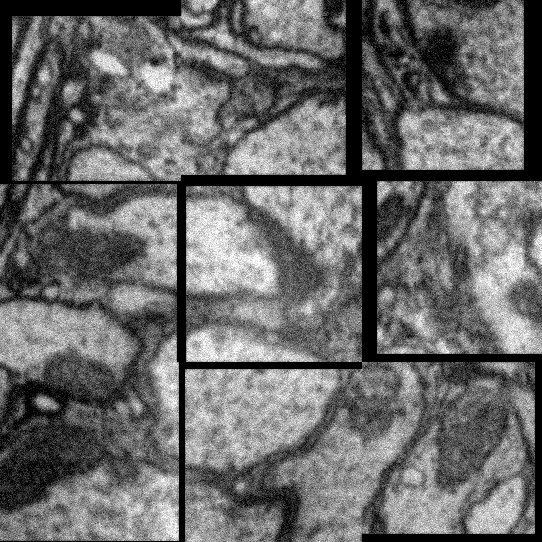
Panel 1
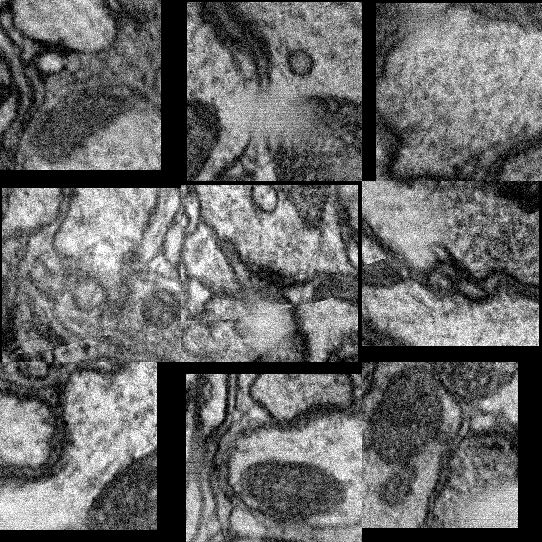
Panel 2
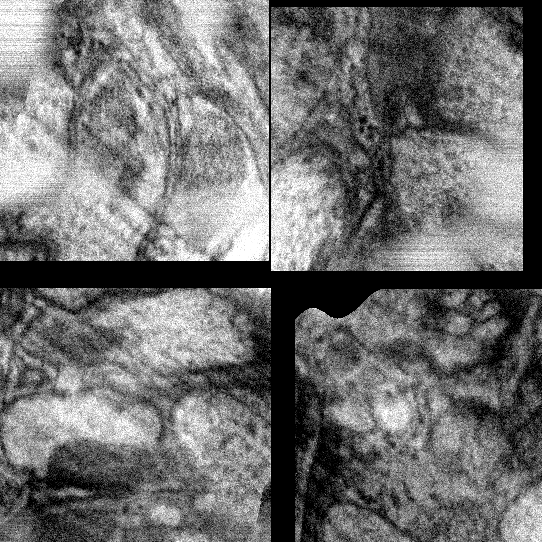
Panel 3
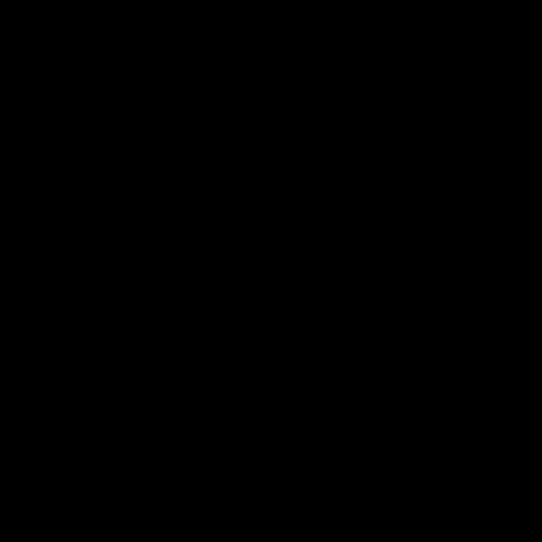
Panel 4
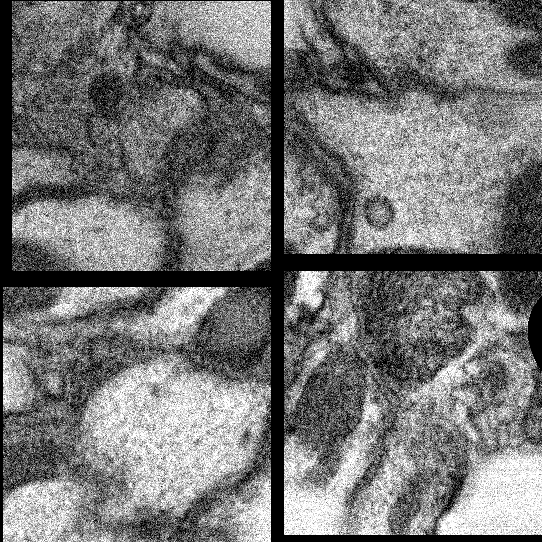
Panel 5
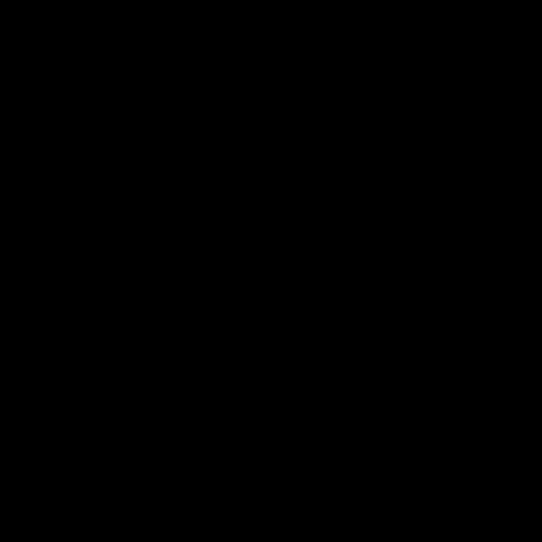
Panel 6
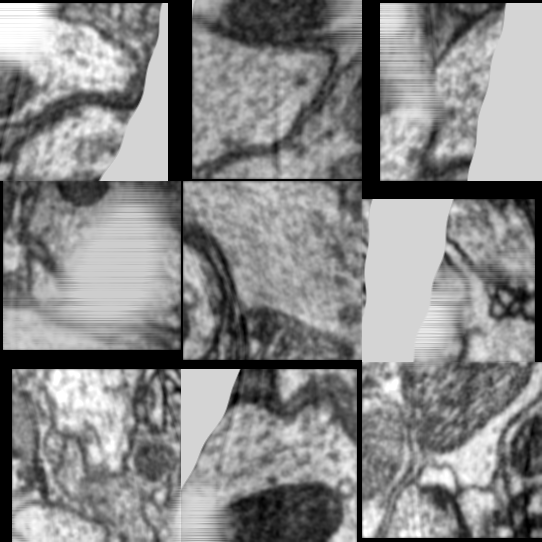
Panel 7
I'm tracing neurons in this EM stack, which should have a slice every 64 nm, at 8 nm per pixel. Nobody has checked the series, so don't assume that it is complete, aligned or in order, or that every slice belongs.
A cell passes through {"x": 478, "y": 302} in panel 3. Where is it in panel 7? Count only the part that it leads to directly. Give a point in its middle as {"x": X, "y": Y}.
{"x": 155, "y": 396}

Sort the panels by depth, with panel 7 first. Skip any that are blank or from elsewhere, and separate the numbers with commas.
7, 2, 5, 1, 3

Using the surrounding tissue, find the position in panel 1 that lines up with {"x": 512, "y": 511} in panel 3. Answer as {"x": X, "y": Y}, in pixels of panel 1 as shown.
{"x": 239, "y": 146}

